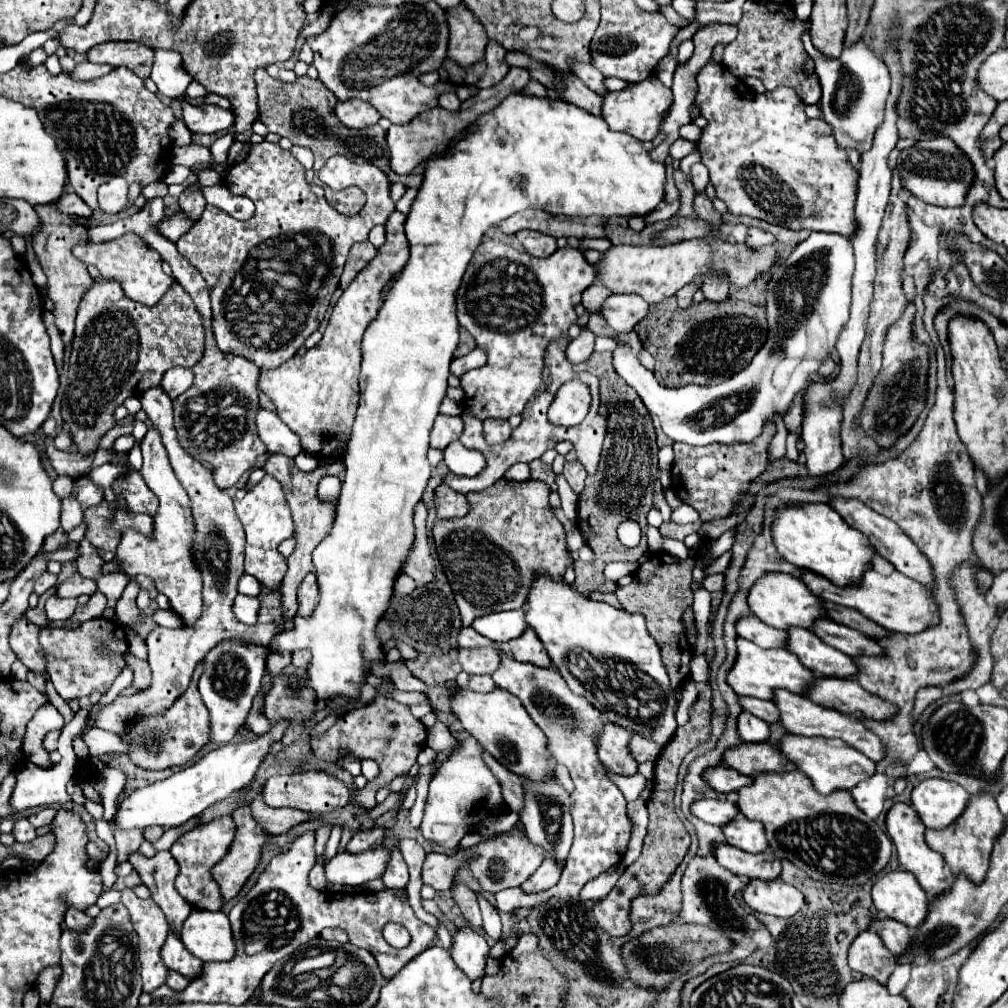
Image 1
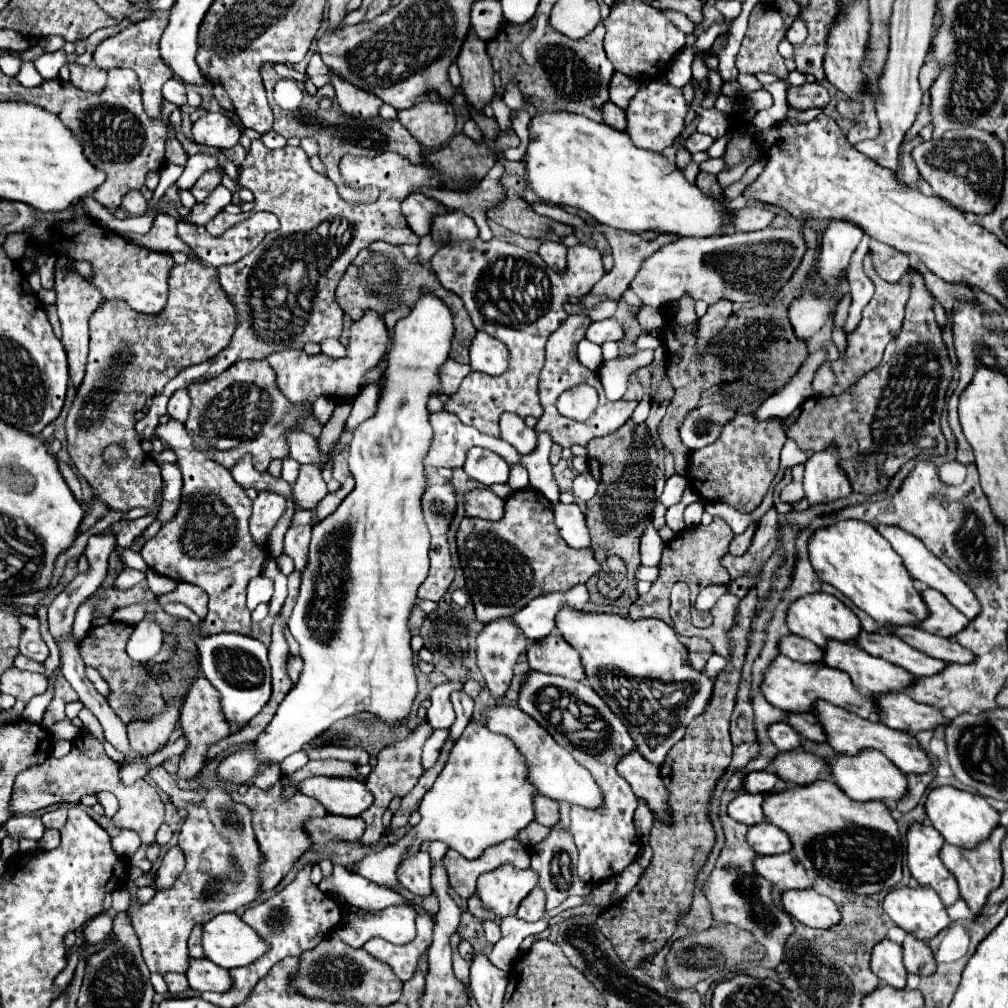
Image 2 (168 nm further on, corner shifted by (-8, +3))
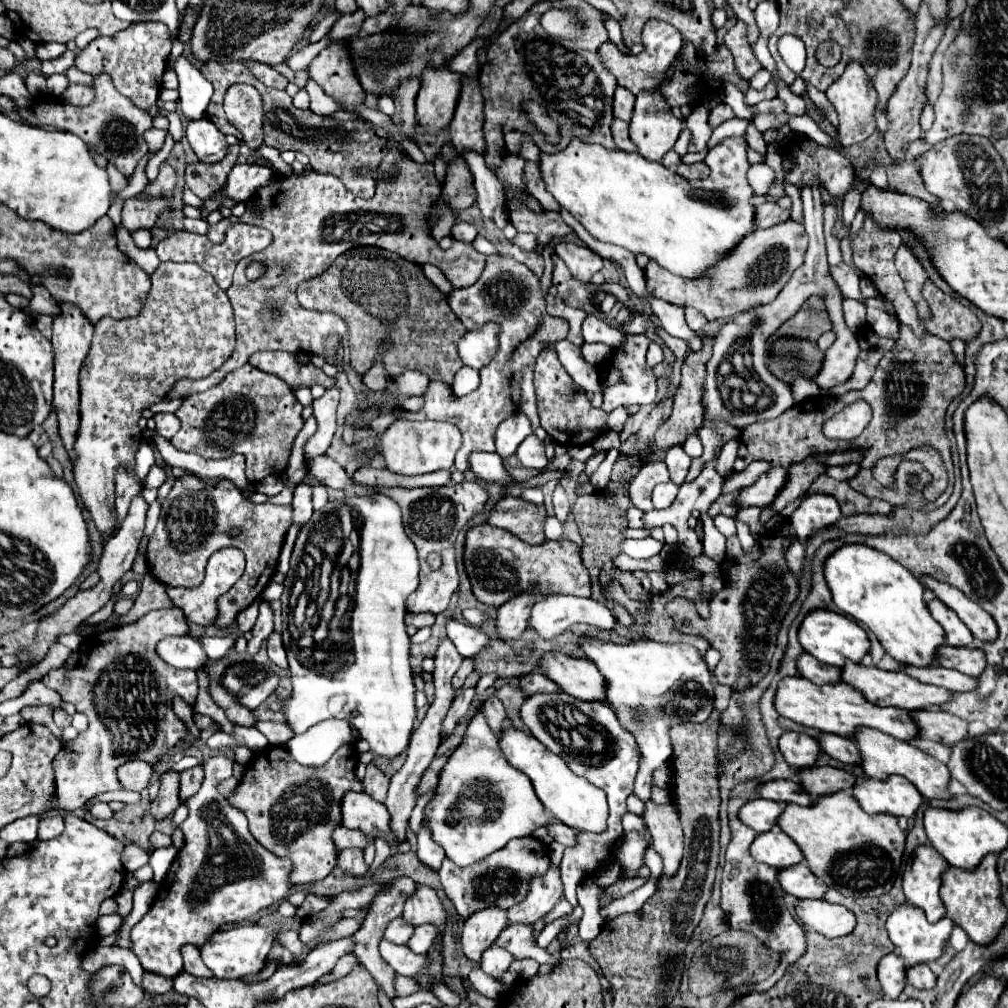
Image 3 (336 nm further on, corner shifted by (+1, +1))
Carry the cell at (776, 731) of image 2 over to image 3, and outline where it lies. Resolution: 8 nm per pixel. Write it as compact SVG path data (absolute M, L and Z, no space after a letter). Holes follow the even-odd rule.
M786 733L786 735L782 735L778 739L778 749L794 769L816 765L816 759L820 755L820 747L818 747L816 739L812 739L806 733Z

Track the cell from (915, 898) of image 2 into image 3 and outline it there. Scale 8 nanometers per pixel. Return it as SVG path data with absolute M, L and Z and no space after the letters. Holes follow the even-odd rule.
M902 903L900 907L894 907L894 911L886 919L886 931L892 939L892 943L900 947L900 955L906 959L908 965L928 963L928 961L938 959L942 955L944 943L950 937L952 925L954 923L948 917L940 919L938 923L928 923L926 915L922 915L922 911L918 911L918 907L910 905L910 903Z

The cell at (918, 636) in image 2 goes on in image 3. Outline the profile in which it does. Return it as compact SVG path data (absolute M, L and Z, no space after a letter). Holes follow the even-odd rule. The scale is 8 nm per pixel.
M942 645L936 651L936 663L942 665L942 667L956 669L956 671L960 671L964 675L970 675L970 677L978 677L986 667L986 657L974 645L970 645L970 647Z

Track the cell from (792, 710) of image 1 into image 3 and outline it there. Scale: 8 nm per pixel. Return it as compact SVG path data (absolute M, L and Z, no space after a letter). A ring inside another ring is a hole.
M858 727L858 731L854 733L854 743L860 751L860 765L864 769L864 773L868 777L876 777L876 779L884 779L888 775L902 775L906 777L926 799L948 799L950 793L946 791L946 783L950 779L948 767L934 759L932 755L924 753L922 749L918 749L916 745L910 745L906 741L894 739L886 733L880 733L876 729L868 729L868 727Z

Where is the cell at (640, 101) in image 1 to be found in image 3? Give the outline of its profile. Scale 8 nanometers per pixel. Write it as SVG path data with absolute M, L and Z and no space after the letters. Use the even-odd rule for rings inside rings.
M660 89L658 91L642 91L636 95L636 103L634 103L632 119L630 119L630 139L638 147L638 153L642 157L646 157L648 161L660 161L664 157L664 153L674 147L682 127L684 127L682 119L676 119L672 115L672 109L666 103L666 99L662 99Z

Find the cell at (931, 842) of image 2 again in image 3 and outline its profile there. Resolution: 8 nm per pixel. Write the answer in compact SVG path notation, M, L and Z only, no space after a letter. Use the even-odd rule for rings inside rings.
M918 845L904 869L904 895L906 901L924 909L930 923L946 915L946 907L938 895L942 885L942 871L948 869L946 859L930 845Z

